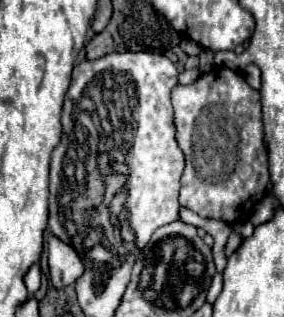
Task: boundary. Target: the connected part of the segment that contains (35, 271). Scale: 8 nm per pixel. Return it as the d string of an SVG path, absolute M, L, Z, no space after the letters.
M32 265L32 267L30 267L30 273L24 277L24 281L26 281L28 293L34 295L34 293L40 289L40 267L38 267L38 265Z

